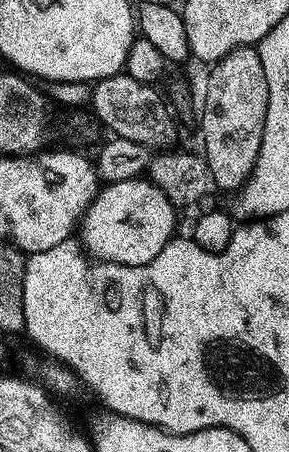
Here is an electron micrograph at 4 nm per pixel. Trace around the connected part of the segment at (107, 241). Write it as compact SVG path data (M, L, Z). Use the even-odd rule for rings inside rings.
M150 178L117 181L106 184L96 195L83 215L77 235L82 250L92 260L140 267L151 263L153 257L157 257L157 253L161 253L161 249L171 242L176 234L175 214L175 204L165 197L161 189L157 189Z

